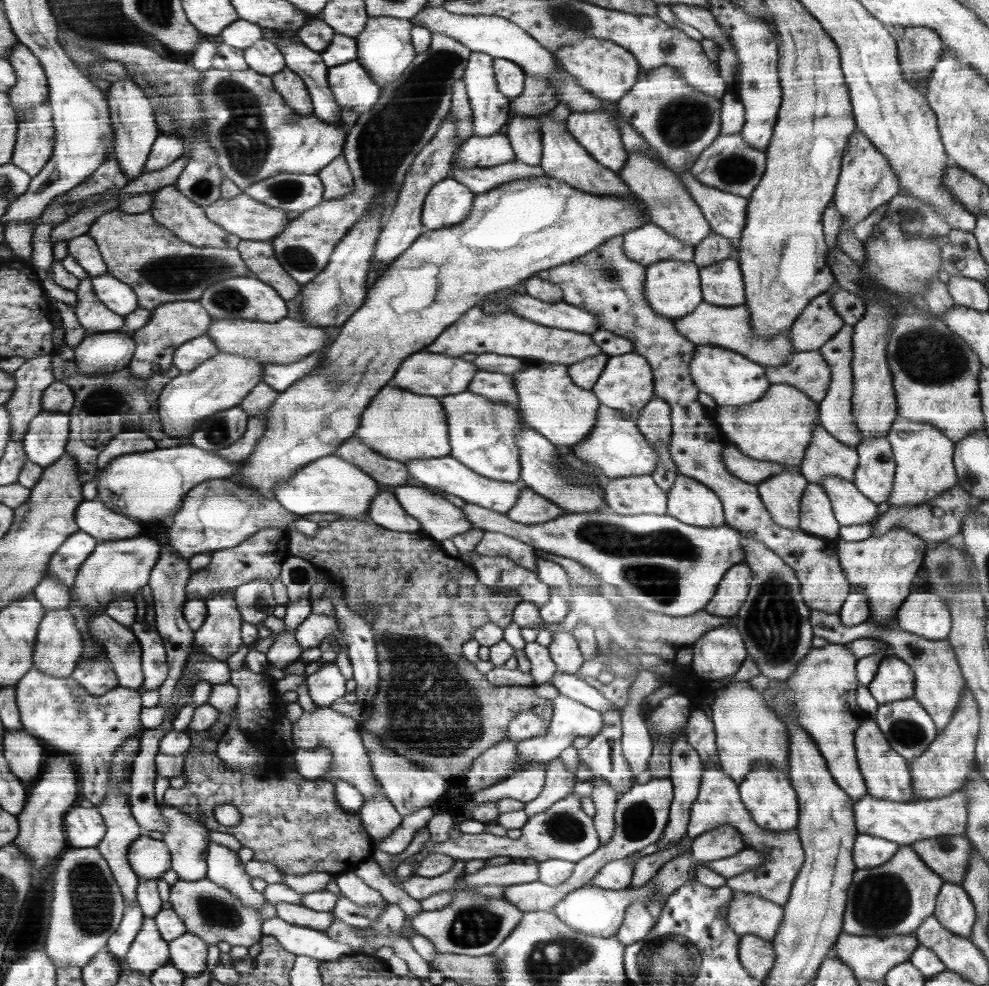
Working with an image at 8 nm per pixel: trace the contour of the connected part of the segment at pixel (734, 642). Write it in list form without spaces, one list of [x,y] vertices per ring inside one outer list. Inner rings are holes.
[[[735,626],[712,629],[690,646],[693,654],[690,668],[709,681],[731,677],[748,656],[742,632]]]

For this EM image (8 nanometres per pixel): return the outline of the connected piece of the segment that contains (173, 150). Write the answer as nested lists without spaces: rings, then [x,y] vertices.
[[[164,133],[154,145],[145,172],[162,170],[187,153],[185,140],[180,135]]]

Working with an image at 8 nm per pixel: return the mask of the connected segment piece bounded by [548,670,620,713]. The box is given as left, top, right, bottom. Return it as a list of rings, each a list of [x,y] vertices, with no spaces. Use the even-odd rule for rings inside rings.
[[[557,670],[552,674],[548,682],[556,686],[560,695],[577,700],[594,710],[599,710],[601,713],[606,712],[608,709],[618,709],[620,711],[620,708],[606,700],[599,690],[586,683],[583,679],[576,677],[575,674],[563,673]]]

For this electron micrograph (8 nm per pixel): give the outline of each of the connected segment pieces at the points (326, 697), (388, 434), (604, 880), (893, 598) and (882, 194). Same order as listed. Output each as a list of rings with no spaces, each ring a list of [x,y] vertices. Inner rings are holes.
[[[328,663],[306,676],[303,687],[317,706],[330,707],[347,693],[346,679],[347,675],[335,663]]]
[[[386,384],[380,394],[362,414],[362,424],[354,436],[368,448],[398,462],[438,458],[450,454],[450,427],[442,400],[433,395],[418,395],[412,391]]]
[[[650,844],[641,848],[634,854],[629,854],[620,860],[608,861],[596,876],[590,880],[589,885],[600,887],[606,890],[628,889],[633,878],[634,861],[639,856],[646,856],[659,851],[657,844]]]
[[[890,529],[880,536],[871,536],[864,541],[845,542],[835,539],[839,562],[852,588],[860,588],[869,602],[869,618],[876,626],[884,626],[897,617],[898,610],[912,593],[910,586],[922,568],[929,544],[906,529]]]
[[[859,130],[851,137],[850,145],[848,145],[847,156],[843,158],[843,172],[839,176],[839,186],[836,189],[835,201],[833,202],[836,210],[842,215],[843,226],[842,232],[838,235],[834,242],[836,247],[840,247],[842,252],[848,256],[854,263],[860,264],[866,261],[866,253],[863,247],[863,242],[855,237],[854,226],[860,221],[863,221],[872,211],[879,206],[886,206],[887,202],[894,198],[900,192],[898,177],[889,165],[887,156],[882,154],[874,145],[864,136]]]

